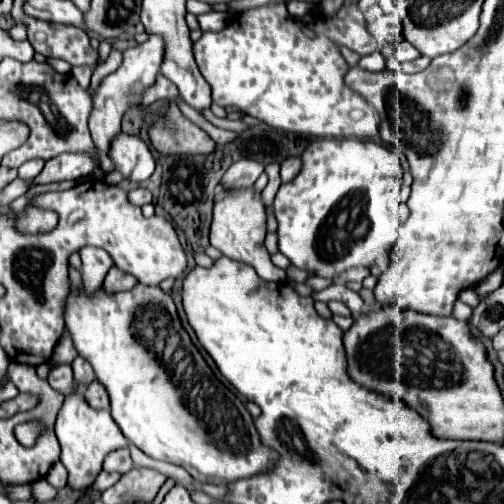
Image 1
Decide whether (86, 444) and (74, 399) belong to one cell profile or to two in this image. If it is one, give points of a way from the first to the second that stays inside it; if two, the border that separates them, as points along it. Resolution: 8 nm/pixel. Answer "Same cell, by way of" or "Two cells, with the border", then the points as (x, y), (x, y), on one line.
Same cell, by way of (72, 421)

